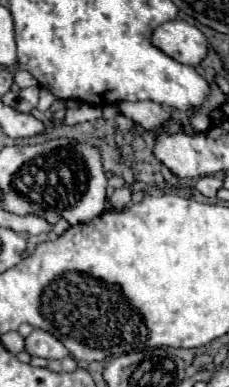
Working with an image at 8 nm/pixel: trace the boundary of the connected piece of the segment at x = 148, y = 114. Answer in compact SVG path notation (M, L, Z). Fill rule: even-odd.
M117 102L115 106L123 116L141 124L145 130L159 130L167 120L167 112L157 102Z

